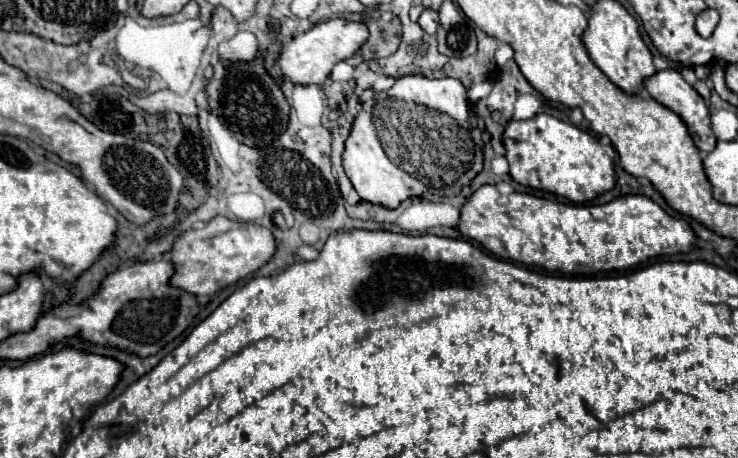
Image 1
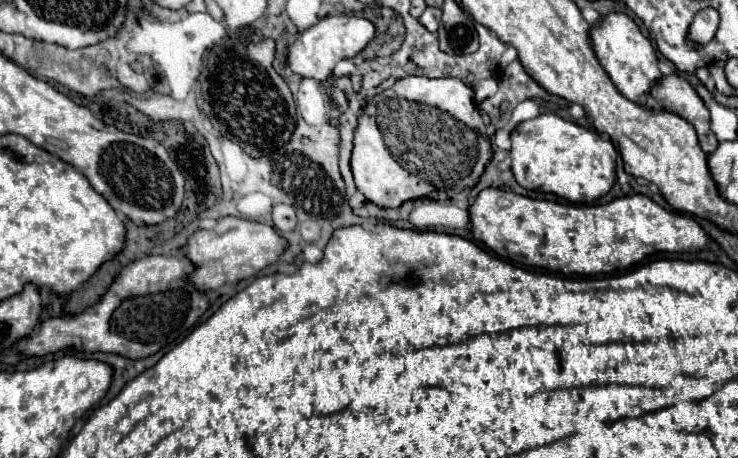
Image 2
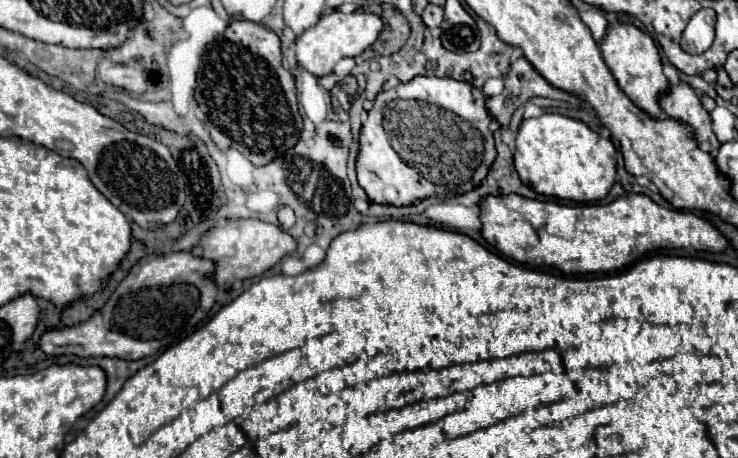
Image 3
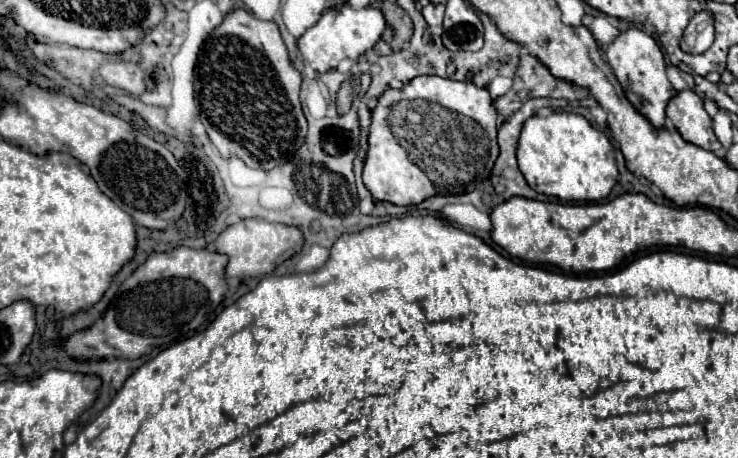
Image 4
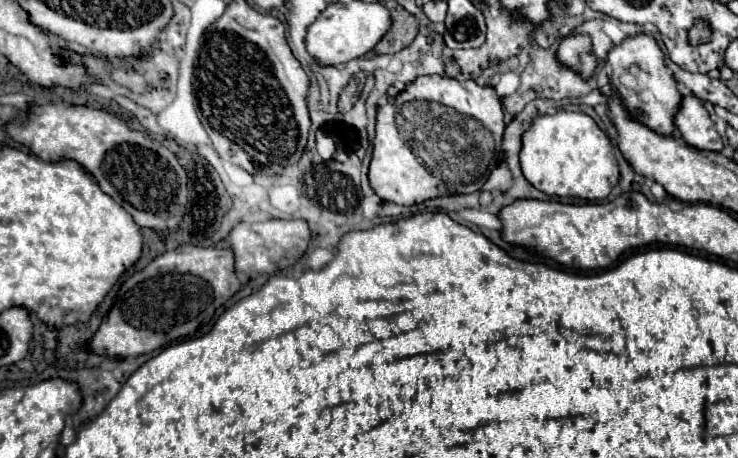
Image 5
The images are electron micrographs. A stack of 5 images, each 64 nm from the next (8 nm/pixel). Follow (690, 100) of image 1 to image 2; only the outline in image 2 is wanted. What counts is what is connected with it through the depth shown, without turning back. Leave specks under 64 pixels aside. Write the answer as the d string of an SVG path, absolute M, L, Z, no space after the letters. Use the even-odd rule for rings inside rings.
M678 74L664 76L652 88L652 98L662 110L684 118L696 128L698 142L706 154L712 154L718 148L718 140L710 130L710 112L688 80Z

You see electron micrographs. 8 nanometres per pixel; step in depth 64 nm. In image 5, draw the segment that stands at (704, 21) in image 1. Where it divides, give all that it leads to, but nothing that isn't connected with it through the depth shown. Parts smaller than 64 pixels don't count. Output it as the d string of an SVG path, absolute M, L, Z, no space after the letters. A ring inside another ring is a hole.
M696 22L696 26L690 30L690 42L696 44L696 42L706 42L708 40L708 34L710 30L707 26L704 26L702 22Z

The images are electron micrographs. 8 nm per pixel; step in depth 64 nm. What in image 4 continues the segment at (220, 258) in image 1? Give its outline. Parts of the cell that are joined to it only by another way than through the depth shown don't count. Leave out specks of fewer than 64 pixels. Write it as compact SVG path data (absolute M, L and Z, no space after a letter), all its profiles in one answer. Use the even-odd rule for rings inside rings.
M248 218L240 220L236 224L230 224L218 238L216 238L218 252L224 252L230 256L226 266L228 278L244 278L244 276L264 276L272 274L280 264L296 256L304 246L304 234L300 226L288 226L288 224L274 224L268 220Z

